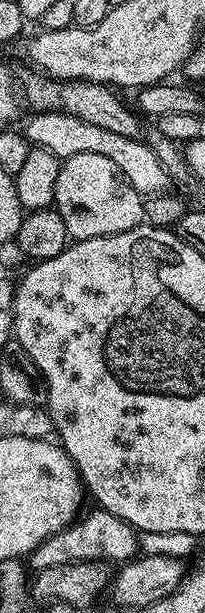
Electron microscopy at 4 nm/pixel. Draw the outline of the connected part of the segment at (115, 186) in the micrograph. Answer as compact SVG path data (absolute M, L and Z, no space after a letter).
M77 153L60 162L54 206L61 213L61 221L65 221L65 229L72 240L109 237L113 233L125 233L140 226L144 222L143 201L144 196L129 185L121 169L117 169L109 157L101 157L101 153Z

